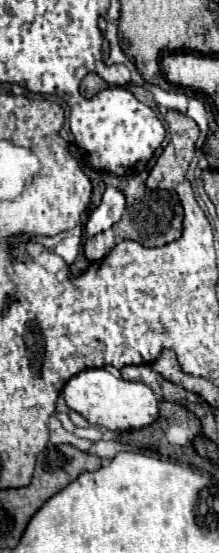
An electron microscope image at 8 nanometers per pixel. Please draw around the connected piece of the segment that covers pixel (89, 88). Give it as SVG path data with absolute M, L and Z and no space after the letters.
M89 73L85 79L83 79L83 83L81 83L81 93L83 95L95 95L97 91L101 91L101 89L107 89L109 85L97 75L97 73Z

